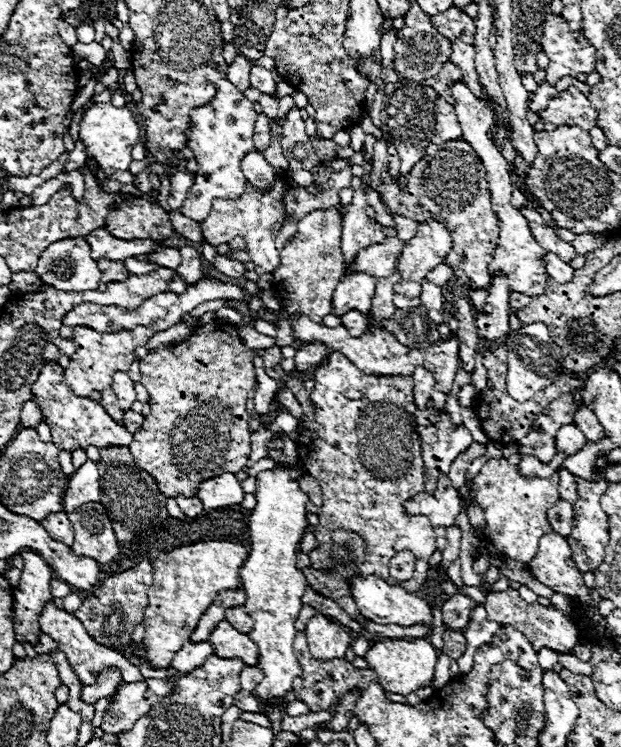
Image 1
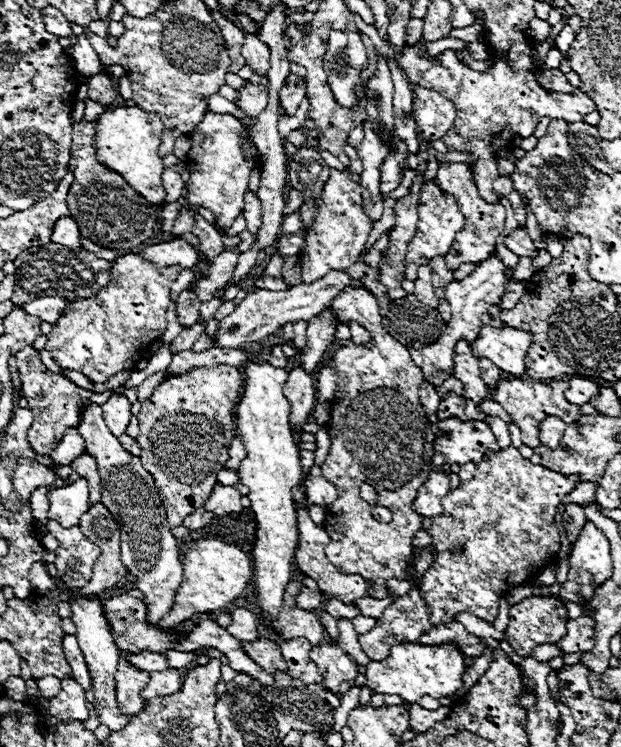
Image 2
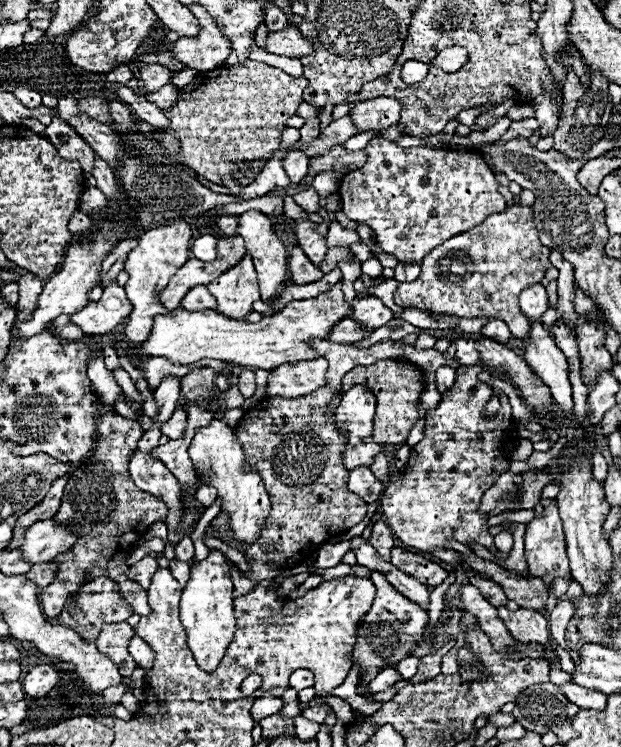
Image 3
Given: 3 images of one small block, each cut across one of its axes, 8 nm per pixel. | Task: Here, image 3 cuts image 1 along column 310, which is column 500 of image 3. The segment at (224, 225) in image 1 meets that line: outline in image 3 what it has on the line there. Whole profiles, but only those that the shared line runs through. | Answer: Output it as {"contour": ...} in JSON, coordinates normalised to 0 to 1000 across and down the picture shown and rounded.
{"contour":[[[602,185],[593,190],[589,206],[589,220],[551,238],[551,281],[557,276],[564,295],[593,300],[612,332],[638,343],[644,353],[680,353],[680,345],[715,321],[776,300],[786,286],[815,278],[795,230],[767,201],[641,198],[622,185]]]}

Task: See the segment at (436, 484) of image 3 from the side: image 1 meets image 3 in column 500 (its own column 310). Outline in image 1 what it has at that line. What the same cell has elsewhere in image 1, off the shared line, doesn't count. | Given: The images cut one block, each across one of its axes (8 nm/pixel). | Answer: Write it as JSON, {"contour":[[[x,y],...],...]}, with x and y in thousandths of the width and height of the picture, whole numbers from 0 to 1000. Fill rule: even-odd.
{"contour":[[[535,471],[528,483],[509,493],[506,498],[509,519],[494,527],[483,505],[465,505],[457,517],[467,519],[477,534],[486,541],[490,562],[480,568],[480,600],[490,608],[490,629],[506,637],[522,661],[522,677],[512,685],[512,704],[506,704],[506,718],[512,723],[512,734],[499,742],[502,760],[538,760],[535,752],[535,712],[551,707],[557,712],[573,712],[589,731],[589,750],[576,758],[580,771],[615,771],[628,782],[644,782],[654,793],[673,793],[689,774],[689,750],[702,736],[702,715],[699,704],[686,691],[657,691],[651,683],[651,672],[667,667],[673,659],[683,659],[683,616],[680,616],[680,589],[670,578],[673,568],[667,560],[667,511],[660,503],[602,503],[576,495],[557,477],[548,471]],[[522,514],[522,519],[519,519]],[[564,523],[573,533],[560,533]],[[509,541],[509,549],[499,546]],[[660,736],[670,744],[670,771],[654,779],[641,779],[625,768],[628,747],[644,739]]]}

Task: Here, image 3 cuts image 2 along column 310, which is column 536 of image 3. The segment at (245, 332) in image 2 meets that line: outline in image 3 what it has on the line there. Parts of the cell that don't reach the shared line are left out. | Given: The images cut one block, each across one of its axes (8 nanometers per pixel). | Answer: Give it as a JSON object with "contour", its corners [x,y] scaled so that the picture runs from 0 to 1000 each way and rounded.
{"contour":[[[857,380],[837,391],[837,412],[850,426],[870,426],[882,415],[879,386],[873,380]]]}

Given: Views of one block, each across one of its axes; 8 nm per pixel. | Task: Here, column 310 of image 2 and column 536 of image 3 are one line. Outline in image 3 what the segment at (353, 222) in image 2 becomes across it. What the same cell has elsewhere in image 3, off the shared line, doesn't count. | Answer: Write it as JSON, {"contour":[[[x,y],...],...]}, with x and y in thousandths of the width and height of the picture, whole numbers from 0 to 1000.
{"contour":[[[828,270],[812,284],[789,286],[773,303],[744,311],[731,316],[728,321],[718,321],[709,327],[709,332],[699,332],[680,351],[680,364],[667,378],[644,378],[634,391],[634,404],[644,412],[667,412],[692,420],[725,420],[741,426],[767,426],[767,423],[786,423],[812,428],[821,439],[821,444],[844,455],[853,442],[850,426],[837,418],[834,410],[834,394],[850,383],[863,380],[876,372],[879,359],[886,359],[886,332],[873,329],[866,321],[866,308],[860,303],[857,276],[844,276],[841,270]]]}

